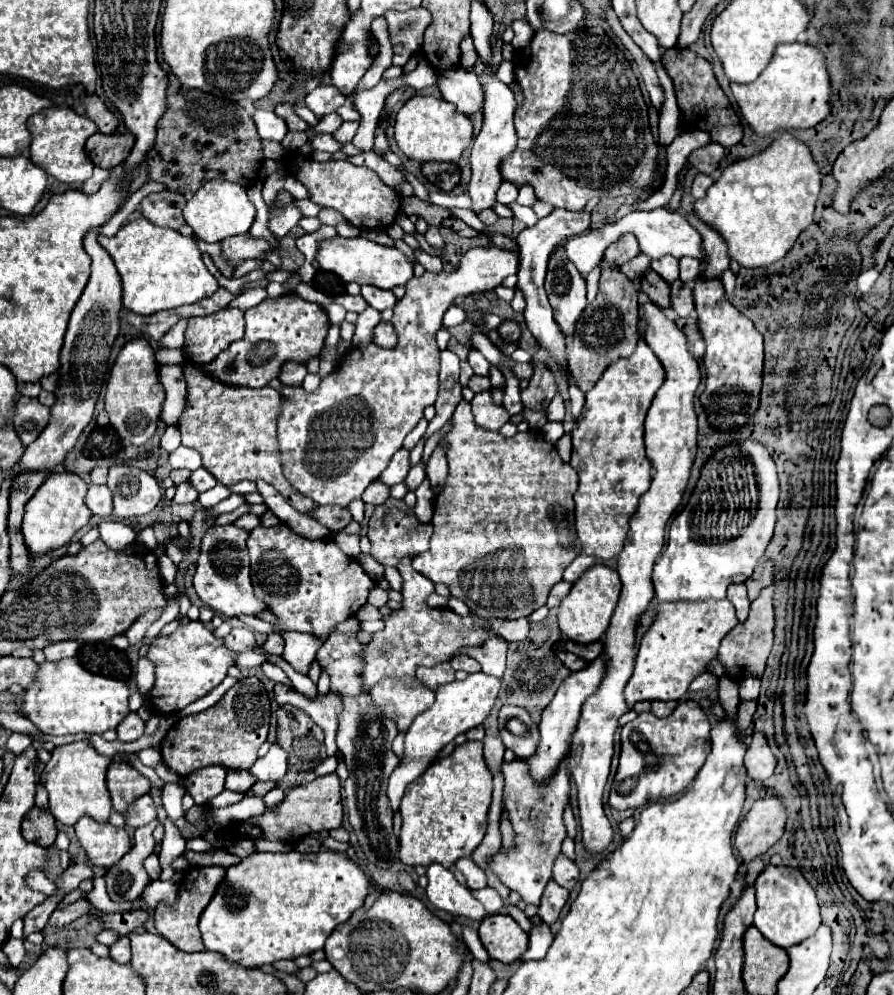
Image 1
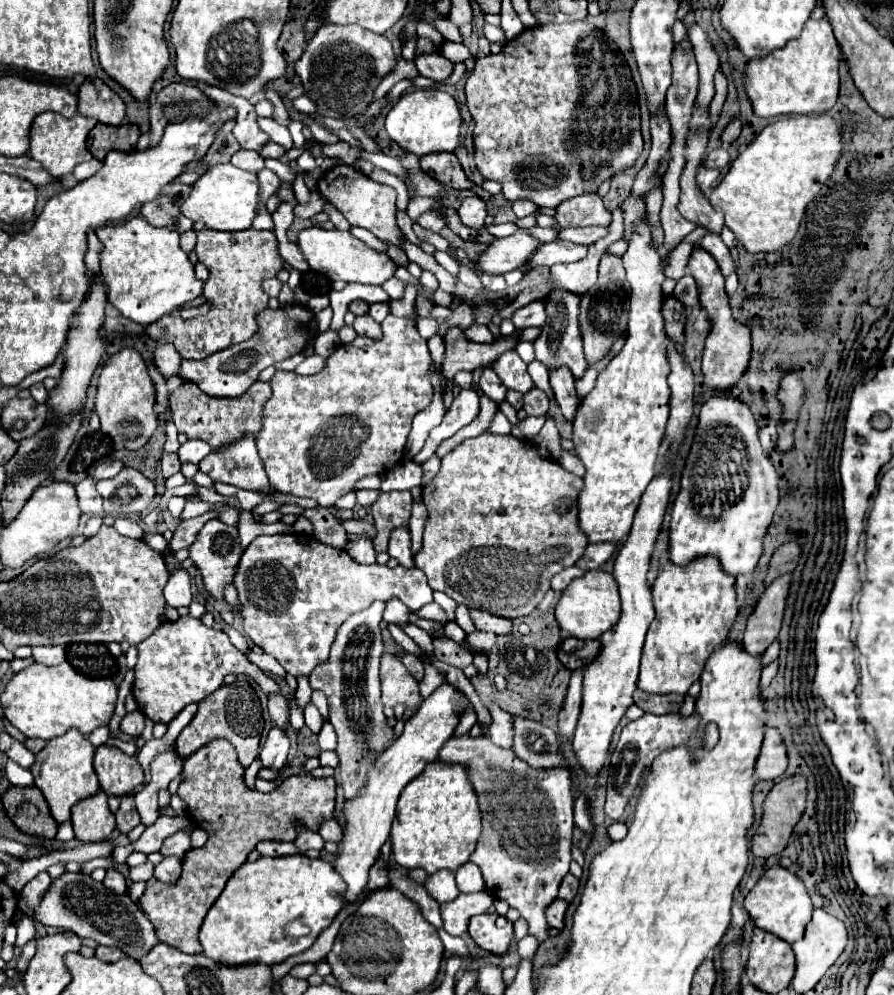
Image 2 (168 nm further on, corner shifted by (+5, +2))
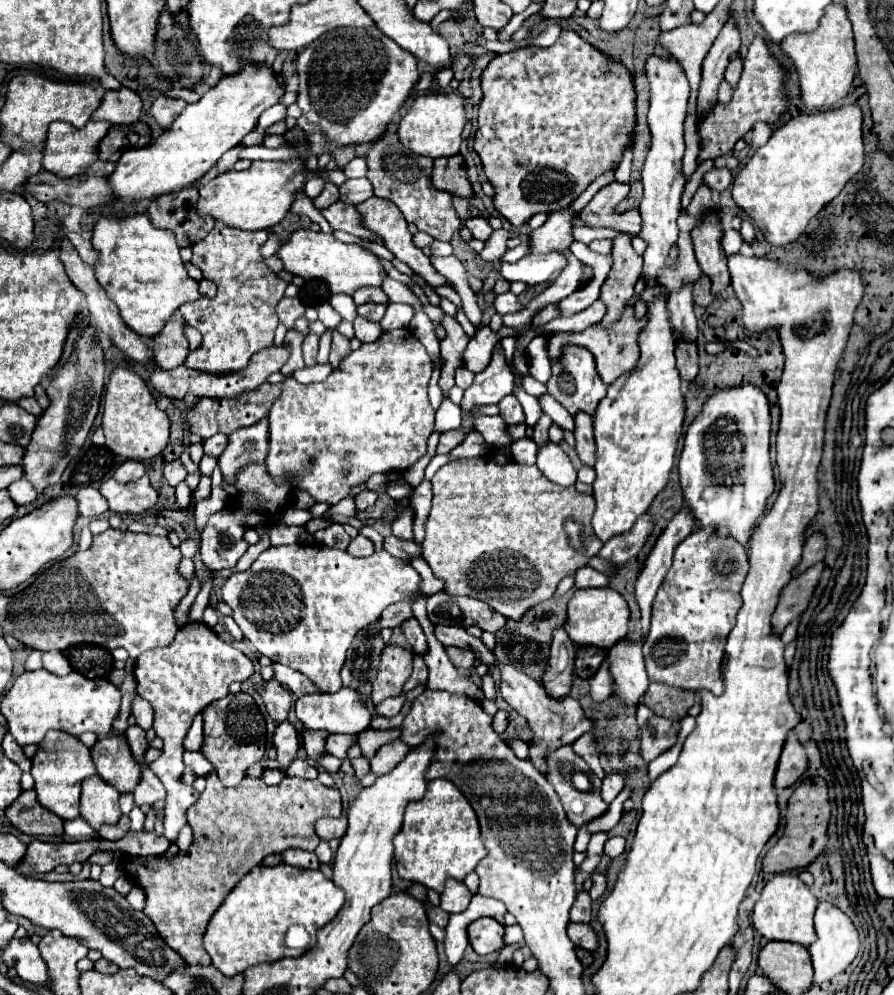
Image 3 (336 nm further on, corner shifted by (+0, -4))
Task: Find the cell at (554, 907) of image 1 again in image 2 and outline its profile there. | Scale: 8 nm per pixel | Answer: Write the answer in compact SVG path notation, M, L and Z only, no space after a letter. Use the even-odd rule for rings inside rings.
M556 899L546 907L546 919L548 925L554 929L562 929L562 921L564 921L564 913L566 913L568 903L564 899Z

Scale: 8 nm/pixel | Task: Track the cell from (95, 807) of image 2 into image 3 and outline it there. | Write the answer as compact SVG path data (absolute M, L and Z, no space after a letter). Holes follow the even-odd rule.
M97 773L87 777L81 787L81 815L87 823L99 831L101 825L117 823L121 817L119 791L105 783Z

